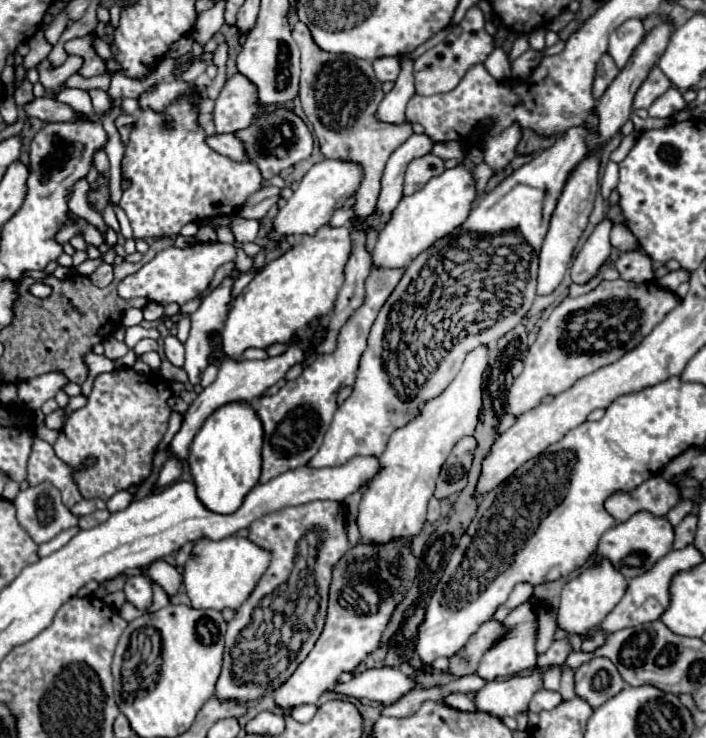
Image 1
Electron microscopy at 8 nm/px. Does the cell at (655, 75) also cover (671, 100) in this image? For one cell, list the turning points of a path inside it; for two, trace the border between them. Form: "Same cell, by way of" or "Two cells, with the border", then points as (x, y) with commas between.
Two cells, with the border (648, 109), (672, 85)

